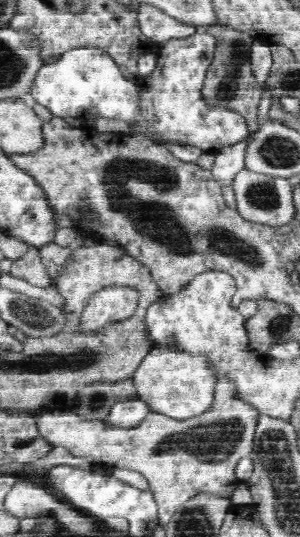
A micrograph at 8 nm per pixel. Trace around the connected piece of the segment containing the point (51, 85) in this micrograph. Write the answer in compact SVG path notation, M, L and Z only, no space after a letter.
M87 46L73 48L65 52L60 60L45 63L37 73L37 78L35 79L35 84L31 87L30 94L35 98L36 102L46 106L52 112L53 116L60 116L61 118L71 116L85 120L95 116L118 117L129 123L131 118L137 116L137 85L135 81L123 76L119 65L113 57L99 47Z

